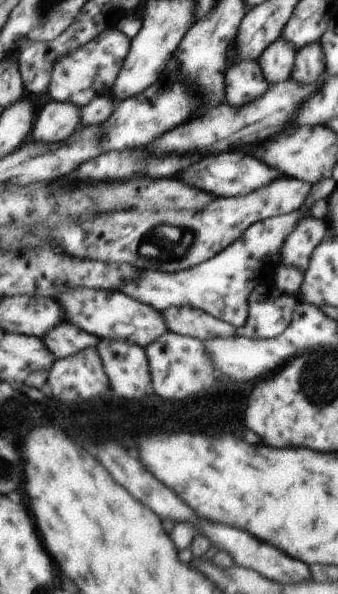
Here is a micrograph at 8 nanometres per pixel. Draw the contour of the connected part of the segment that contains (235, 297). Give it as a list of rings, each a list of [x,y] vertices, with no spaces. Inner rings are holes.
[[[297,210],[289,215],[279,215],[252,223],[231,245],[207,261],[173,273],[141,270],[137,281],[127,283],[121,291],[125,295],[148,304],[163,313],[168,307],[193,307],[227,321],[231,325],[244,325],[248,319],[248,297],[259,283],[271,285],[275,267],[281,265],[280,249],[285,238],[292,233],[301,213]]]

